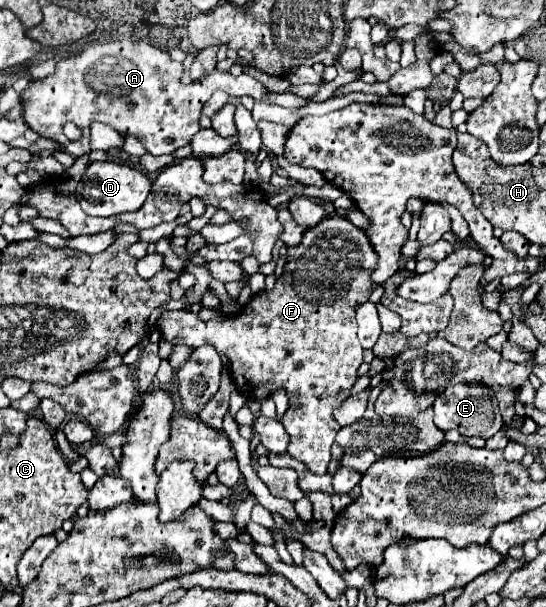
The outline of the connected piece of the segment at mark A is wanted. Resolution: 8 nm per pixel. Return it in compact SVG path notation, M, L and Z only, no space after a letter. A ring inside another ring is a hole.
M111 41L89 45L81 55L61 59L57 71L41 81L33 81L21 95L25 123L41 137L53 139L65 147L65 153L79 157L89 153L89 125L93 121L111 125L121 135L137 137L151 155L173 153L187 145L199 131L201 107L209 101L211 93L225 89L233 97L249 95L257 103L269 105L269 95L259 81L247 73L233 77L231 73L207 73L203 81L191 85L169 85L165 89L165 59L171 59L163 49L151 49L145 41ZM73 121L81 129L81 139L69 141L63 135L63 125Z

